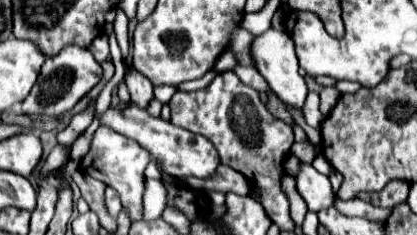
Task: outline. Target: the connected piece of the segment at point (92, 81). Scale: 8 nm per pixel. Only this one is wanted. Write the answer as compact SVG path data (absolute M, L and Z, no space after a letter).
M65 46L59 54L45 60L41 74L31 88L29 96L21 104L21 110L25 114L49 114L49 116L61 116L69 112L95 84L99 84L103 76L103 70L99 62L93 58L93 54L87 48L81 46Z

